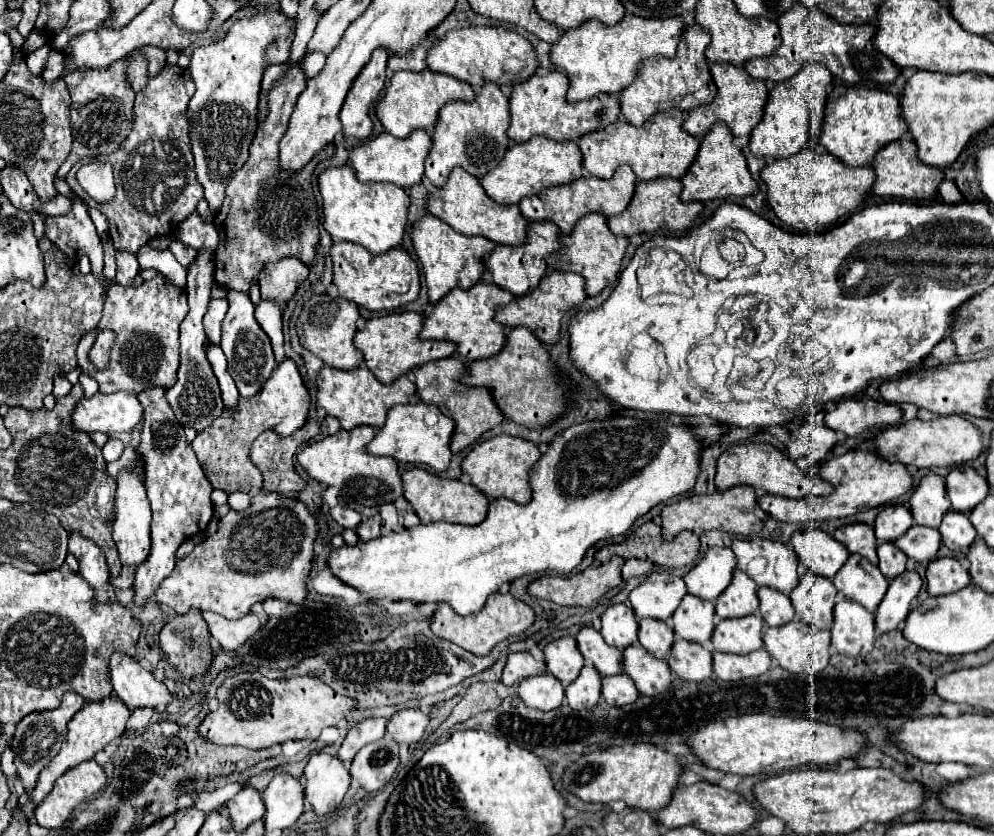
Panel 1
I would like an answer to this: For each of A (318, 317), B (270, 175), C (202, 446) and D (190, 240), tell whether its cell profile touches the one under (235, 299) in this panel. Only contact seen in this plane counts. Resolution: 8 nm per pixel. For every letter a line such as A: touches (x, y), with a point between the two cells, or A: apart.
A: apart
B: touches (238, 291)
C: touches (263, 386)
D: apart

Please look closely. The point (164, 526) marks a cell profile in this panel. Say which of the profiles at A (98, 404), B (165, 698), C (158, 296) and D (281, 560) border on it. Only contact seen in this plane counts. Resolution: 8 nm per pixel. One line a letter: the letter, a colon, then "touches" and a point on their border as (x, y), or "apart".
A: touches (142, 406)
B: apart
C: touches (152, 386)
D: touches (165, 578)

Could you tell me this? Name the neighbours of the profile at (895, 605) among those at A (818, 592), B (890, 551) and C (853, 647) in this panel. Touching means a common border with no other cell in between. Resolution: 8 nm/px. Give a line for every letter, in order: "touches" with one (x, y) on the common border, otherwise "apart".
A: apart
B: touches (897, 576)
C: touches (874, 627)

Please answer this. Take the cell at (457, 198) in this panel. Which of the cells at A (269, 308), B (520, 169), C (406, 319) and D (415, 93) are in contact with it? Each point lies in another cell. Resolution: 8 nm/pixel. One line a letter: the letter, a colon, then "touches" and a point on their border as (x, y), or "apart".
A: apart
B: touches (491, 197)
C: apart
D: apart

